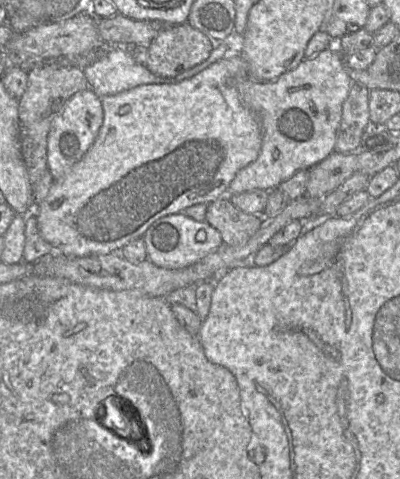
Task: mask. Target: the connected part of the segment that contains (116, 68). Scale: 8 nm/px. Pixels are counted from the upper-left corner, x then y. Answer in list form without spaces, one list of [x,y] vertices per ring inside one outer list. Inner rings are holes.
[[[233,34],[228,36],[223,41],[215,42],[214,48],[205,61],[171,78],[160,77],[153,74],[145,65],[139,64],[134,60],[130,47],[121,45],[103,45],[102,51],[98,53],[99,56],[90,64],[85,66],[83,68],[83,72],[88,81],[88,87],[92,89],[99,97],[114,95],[143,84],[174,84],[196,75],[200,71],[209,67],[212,63],[222,59],[228,54],[235,52],[236,40],[232,37]]]

